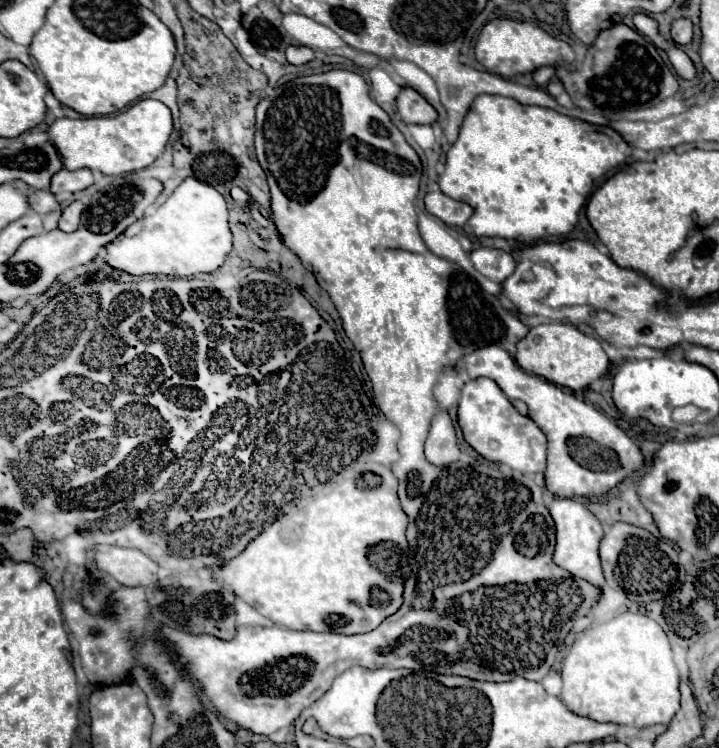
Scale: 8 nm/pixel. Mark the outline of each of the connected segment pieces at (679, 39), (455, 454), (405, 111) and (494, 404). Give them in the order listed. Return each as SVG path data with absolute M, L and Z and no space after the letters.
M686 17L682 19L676 19L672 21L672 29L670 29L670 35L672 35L672 41L676 45L686 45L692 41L692 33L694 33L694 23Z
M440 411L430 425L424 455L432 465L450 465L458 461L460 449L456 443L456 433L446 411Z
M404 87L396 101L404 123L434 123L438 117L436 109L412 87Z
M488 377L464 383L458 403L458 425L468 445L492 463L504 463L520 473L538 473L546 469L546 435L542 429L510 403L502 389Z

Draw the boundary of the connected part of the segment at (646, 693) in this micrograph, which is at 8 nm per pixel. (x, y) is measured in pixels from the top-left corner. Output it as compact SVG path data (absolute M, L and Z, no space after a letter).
M622 613L606 623L586 629L584 635L574 641L574 645L570 647L570 655L566 655L562 663L562 681L562 701L568 705L568 709L580 717L588 717L594 721L642 727L670 723L670 719L680 709L680 675L668 637L654 619L640 613Z

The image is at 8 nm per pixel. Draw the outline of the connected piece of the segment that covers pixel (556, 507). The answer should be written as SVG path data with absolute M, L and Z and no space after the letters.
M554 499L548 503L548 509L556 523L556 551L554 551L554 563L566 571L570 571L574 577L580 577L588 581L590 585L604 589L606 581L602 575L598 545L604 537L602 523L578 501L578 499Z

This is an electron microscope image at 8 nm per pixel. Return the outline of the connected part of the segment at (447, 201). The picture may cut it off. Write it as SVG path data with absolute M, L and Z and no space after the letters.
M442 191L428 193L424 197L424 203L426 203L428 213L438 217L446 225L454 225L454 227L462 227L470 219L470 215L474 213L474 209L468 203L456 201L452 197L444 195Z

